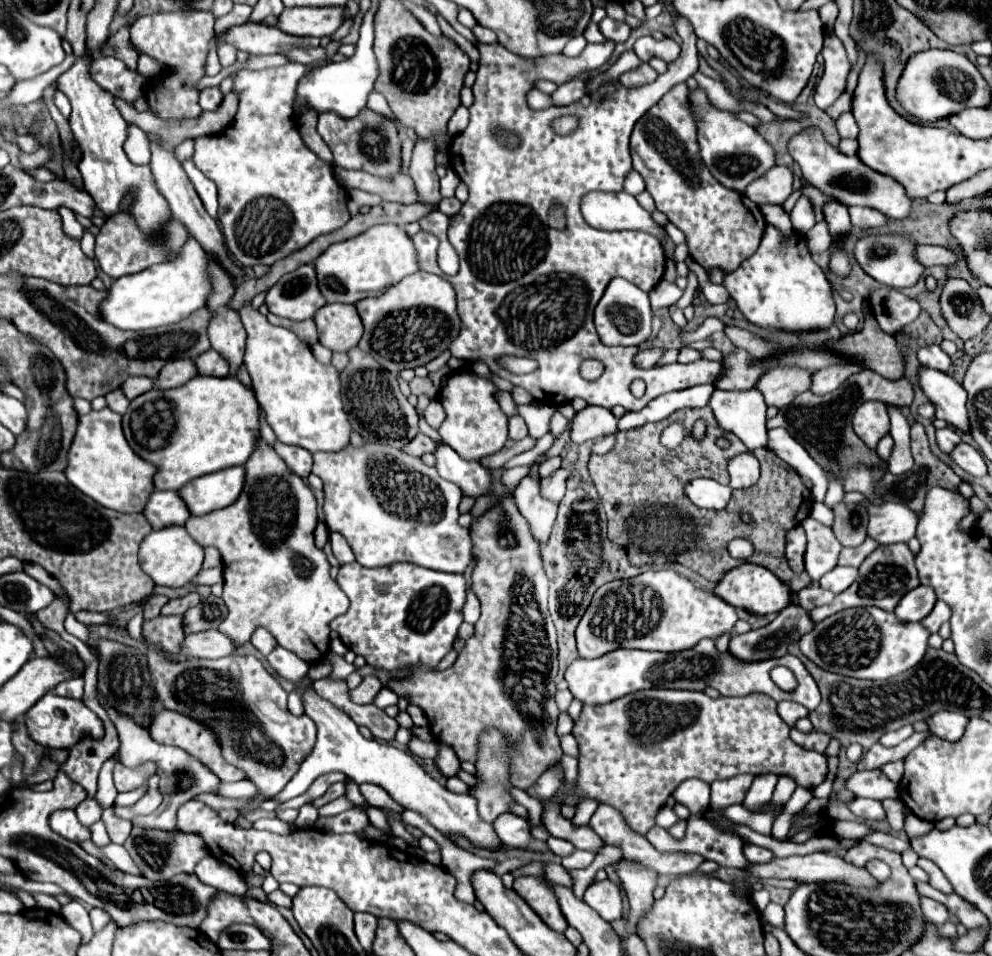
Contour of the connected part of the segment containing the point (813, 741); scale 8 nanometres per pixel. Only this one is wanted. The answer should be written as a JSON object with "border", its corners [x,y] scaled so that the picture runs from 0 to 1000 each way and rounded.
{"border":[[[799,762],[797,772],[799,772],[801,778],[809,780],[811,785],[822,785],[822,787],[830,787],[834,782],[834,778],[836,778],[836,770],[830,768],[830,766],[824,766],[824,764],[820,764],[816,768],[809,768],[809,766]]]}

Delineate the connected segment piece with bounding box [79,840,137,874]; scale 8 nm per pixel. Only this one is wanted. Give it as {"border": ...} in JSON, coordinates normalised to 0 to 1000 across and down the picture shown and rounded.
{"border":[[[86,879],[86,881],[82,881],[80,885],[88,887],[88,891],[92,891],[94,895],[100,895],[100,900],[102,900],[102,897],[110,897],[110,900],[114,902],[114,906],[116,906],[118,910],[122,910],[122,912],[138,914],[138,908],[136,908],[134,900],[130,897],[128,889],[126,889],[124,885],[120,885],[120,883],[108,883],[108,885],[104,885],[104,887],[98,887],[92,879]]]}

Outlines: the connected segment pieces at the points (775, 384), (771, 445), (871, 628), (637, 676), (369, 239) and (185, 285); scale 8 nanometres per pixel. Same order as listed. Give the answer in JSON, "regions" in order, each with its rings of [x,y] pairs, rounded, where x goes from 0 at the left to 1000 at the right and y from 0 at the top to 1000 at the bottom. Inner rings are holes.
{"regions":[[[[781,383],[763,400],[763,408],[769,410],[773,425],[789,427],[803,412],[818,406],[818,387],[805,383]]],[[[779,448],[775,450],[775,462],[773,469],[781,473],[787,481],[791,481],[797,490],[801,490],[805,496],[811,496],[818,500],[820,510],[818,515],[823,525],[830,525],[834,510],[835,502],[828,487],[811,473],[811,469],[791,450],[791,448]]],[[[880,634],[856,636],[826,651],[805,672],[807,682],[824,697],[860,709],[894,711],[920,699],[934,680],[939,661],[926,651],[908,651],[900,640]]],[[[707,669],[701,678],[695,678],[691,682],[652,682],[652,680],[632,680],[622,678],[618,682],[608,684],[606,688],[590,690],[582,688],[578,695],[574,695],[570,703],[570,711],[574,715],[574,722],[582,732],[588,736],[612,736],[618,734],[630,726],[650,722],[650,720],[676,720],[676,722],[701,722],[711,724],[713,718],[723,720],[729,728],[753,728],[759,724],[773,726],[781,734],[797,732],[803,736],[809,736],[816,745],[822,743],[828,734],[826,720],[820,711],[820,707],[814,703],[809,692],[799,686],[791,684],[787,688],[779,690],[765,690],[765,692],[749,692],[743,690],[735,680],[725,682],[721,678],[721,669]],[[783,695],[789,695],[797,699],[803,707],[803,722],[801,724],[789,724],[785,722],[779,711],[775,709],[775,701]]],[[[386,234],[376,236],[358,249],[332,257],[318,272],[318,280],[324,308],[330,312],[331,318],[358,318],[369,311],[382,310],[384,303],[404,295],[412,287],[418,287],[422,282],[422,272],[410,243],[400,234]]],[[[191,249],[176,272],[156,276],[140,287],[116,293],[110,310],[102,316],[102,328],[110,339],[122,345],[146,345],[178,339],[201,322],[209,320],[209,312],[213,310],[213,289],[209,285],[209,276],[211,274],[205,259],[199,255],[199,251]]]]}

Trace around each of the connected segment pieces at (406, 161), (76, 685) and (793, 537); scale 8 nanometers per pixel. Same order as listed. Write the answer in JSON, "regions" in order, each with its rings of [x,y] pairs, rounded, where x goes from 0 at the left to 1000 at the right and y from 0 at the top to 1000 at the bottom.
{"regions":[[[[411,144],[407,145],[404,150],[405,179],[407,182],[411,180],[411,176],[414,169],[416,154],[417,154],[417,149]]],[[[76,709],[76,711],[68,711],[68,713],[61,713],[55,722],[57,728],[70,728],[70,730],[76,730],[80,732],[84,728],[84,711],[82,709]]],[[[801,550],[792,559],[792,584],[797,595],[806,600],[810,597],[810,578],[814,565],[808,550]]]]}

